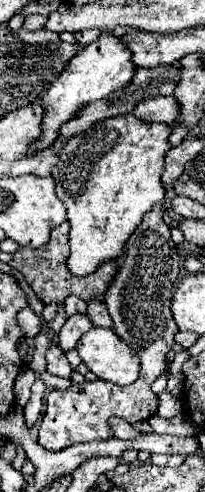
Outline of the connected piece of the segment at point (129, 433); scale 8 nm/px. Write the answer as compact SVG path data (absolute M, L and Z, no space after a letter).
M110 420L114 436L120 440L138 440L138 436L144 436L144 432L136 430L132 424L124 422L124 420Z

